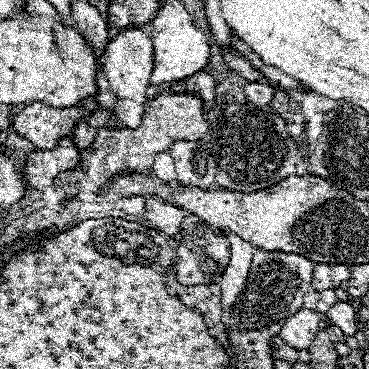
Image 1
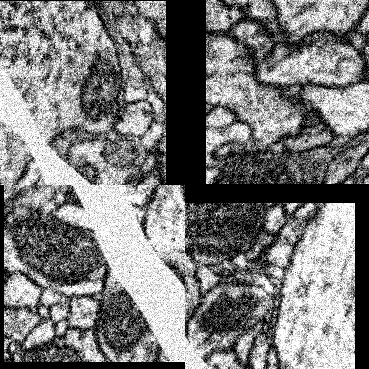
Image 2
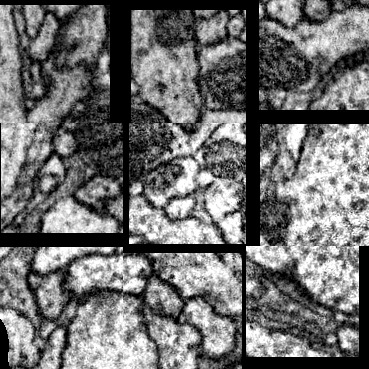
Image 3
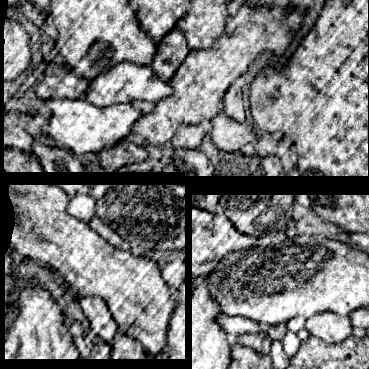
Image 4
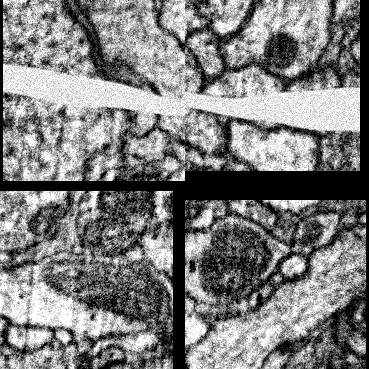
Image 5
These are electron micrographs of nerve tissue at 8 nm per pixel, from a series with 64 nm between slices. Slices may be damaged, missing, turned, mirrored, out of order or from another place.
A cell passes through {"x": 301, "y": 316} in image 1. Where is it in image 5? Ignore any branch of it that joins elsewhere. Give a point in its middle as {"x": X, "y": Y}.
{"x": 22, "y": 339}

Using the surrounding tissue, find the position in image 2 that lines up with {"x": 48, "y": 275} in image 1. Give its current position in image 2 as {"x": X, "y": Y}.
{"x": 72, "y": 7}

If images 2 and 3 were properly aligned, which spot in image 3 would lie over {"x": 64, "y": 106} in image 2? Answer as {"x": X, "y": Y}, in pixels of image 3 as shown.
{"x": 299, "y": 193}

